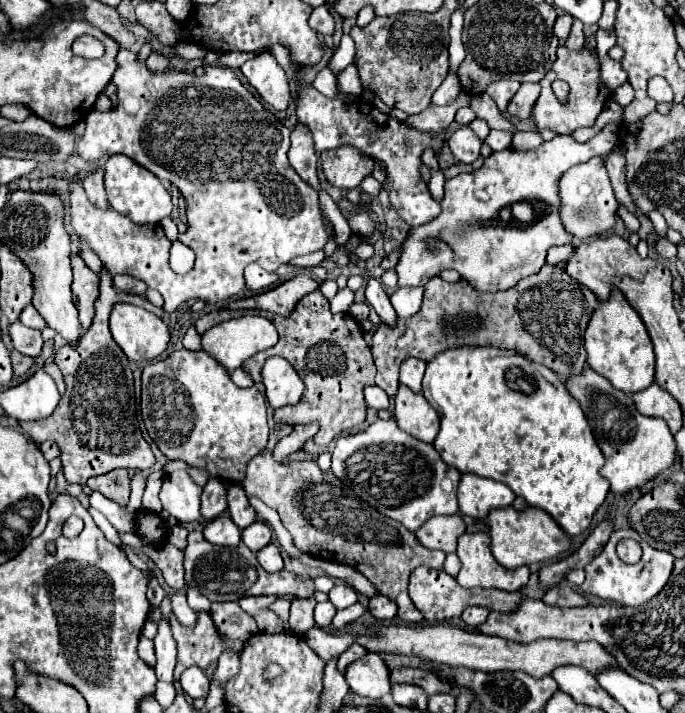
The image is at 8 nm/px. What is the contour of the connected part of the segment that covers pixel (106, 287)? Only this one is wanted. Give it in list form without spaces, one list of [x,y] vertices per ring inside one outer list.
[[[106,266],[100,272],[100,296],[94,304],[96,314],[92,326],[78,338],[78,344],[64,344],[56,352],[56,364],[64,376],[66,392],[54,414],[40,422],[20,422],[22,430],[38,444],[50,440],[60,448],[62,472],[72,484],[86,484],[88,478],[106,474],[114,468],[142,468],[148,470],[156,464],[150,444],[142,438],[136,420],[134,380],[124,352],[114,344],[108,330],[108,316],[114,302],[130,302],[142,306],[158,316],[162,308],[152,306],[144,296],[118,292],[112,284],[112,276]]]

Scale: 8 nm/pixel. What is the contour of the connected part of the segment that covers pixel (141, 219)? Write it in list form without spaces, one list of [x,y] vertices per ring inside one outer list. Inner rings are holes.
[[[116,154],[108,158],[108,162],[104,164],[104,182],[110,206],[136,224],[156,224],[172,212],[172,200],[162,182],[128,156]]]

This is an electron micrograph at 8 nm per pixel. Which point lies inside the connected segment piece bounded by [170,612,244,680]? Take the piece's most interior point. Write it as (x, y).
(200, 646)

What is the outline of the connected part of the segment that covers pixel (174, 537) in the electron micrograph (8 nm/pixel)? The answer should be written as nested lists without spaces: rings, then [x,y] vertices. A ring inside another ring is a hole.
[[[176,525],[169,530],[168,540],[179,549],[184,549],[187,544],[188,530],[181,525]]]

